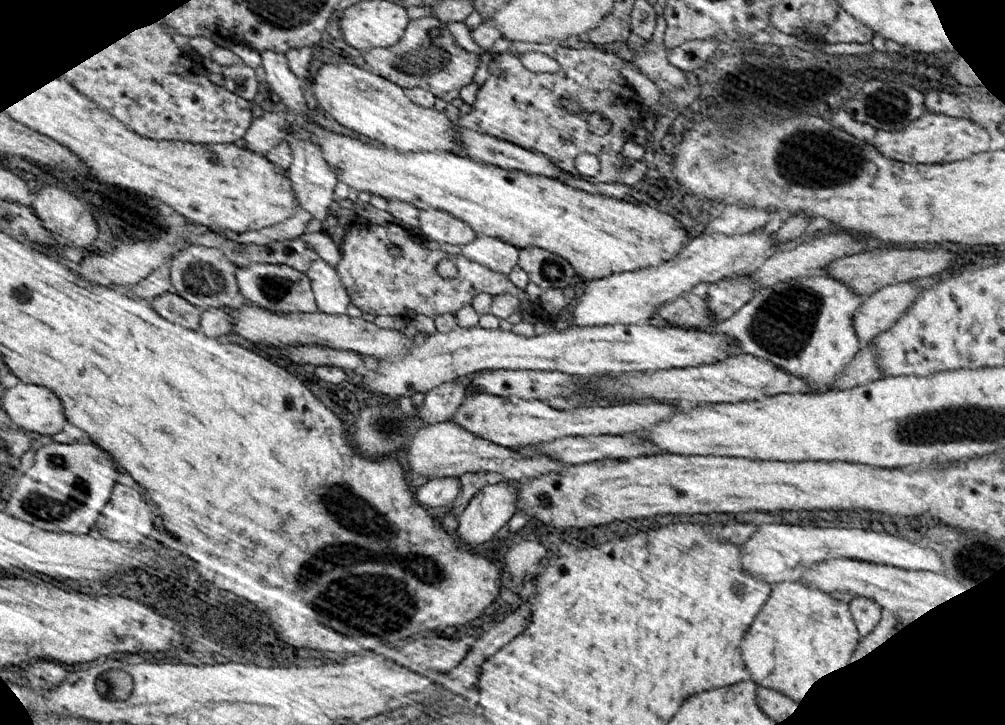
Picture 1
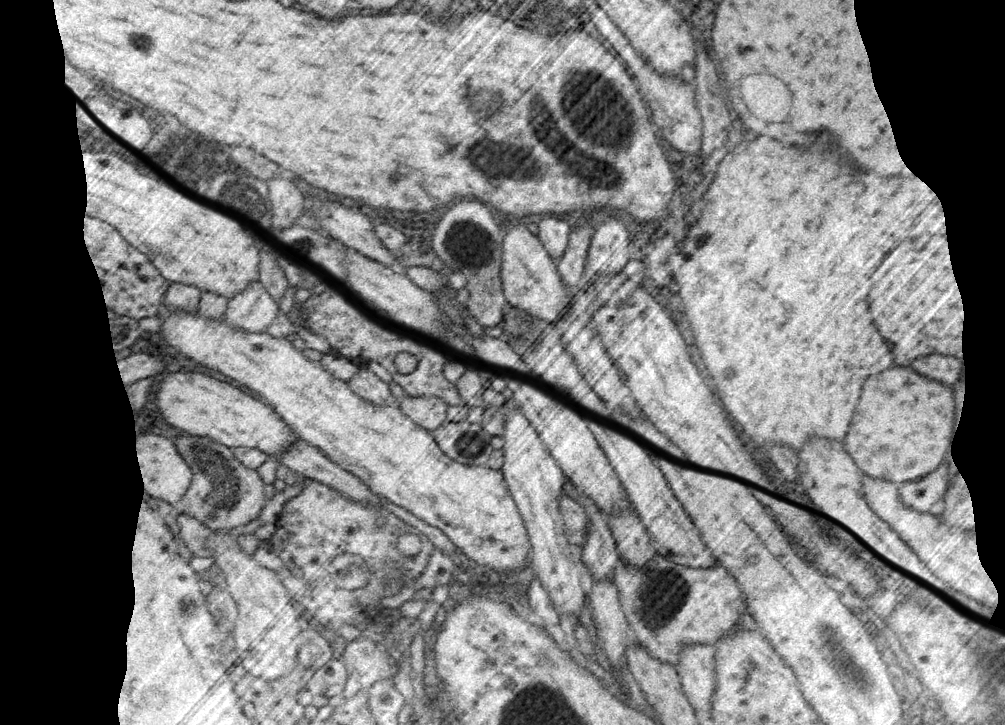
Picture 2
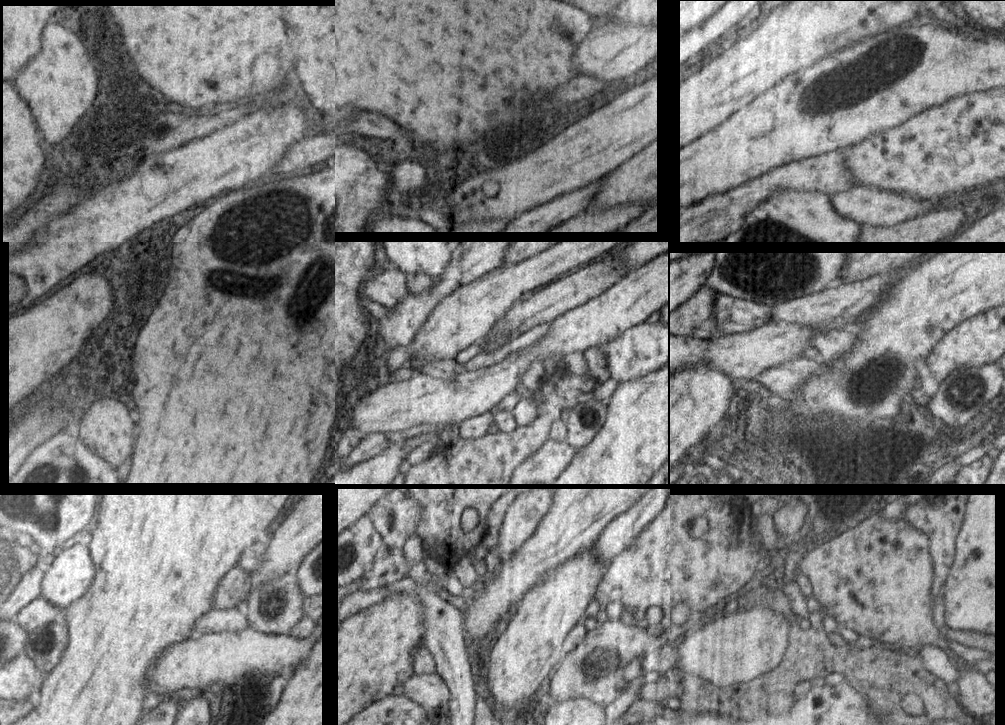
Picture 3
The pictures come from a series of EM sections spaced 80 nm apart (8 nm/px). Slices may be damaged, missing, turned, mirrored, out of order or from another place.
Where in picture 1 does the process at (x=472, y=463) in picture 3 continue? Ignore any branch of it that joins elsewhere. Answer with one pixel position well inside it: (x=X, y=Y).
(x=406, y=285)

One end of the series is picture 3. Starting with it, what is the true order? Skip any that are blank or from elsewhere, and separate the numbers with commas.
3, 1, 2

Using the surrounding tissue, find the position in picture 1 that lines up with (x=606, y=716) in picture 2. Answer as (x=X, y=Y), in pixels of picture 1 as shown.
(x=844, y=214)

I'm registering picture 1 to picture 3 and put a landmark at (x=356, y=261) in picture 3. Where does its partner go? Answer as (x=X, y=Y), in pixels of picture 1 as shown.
(x=433, y=524)

